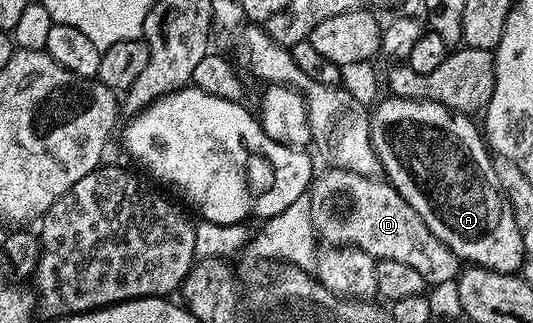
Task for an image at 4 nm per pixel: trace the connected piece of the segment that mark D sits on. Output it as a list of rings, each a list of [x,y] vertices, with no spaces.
[[[329,167],[314,178],[308,192],[314,232],[326,244],[335,247],[358,247],[378,261],[403,261],[423,273],[426,284],[452,284],[463,270],[462,260],[403,201],[403,197],[384,178],[363,177],[341,167]]]

